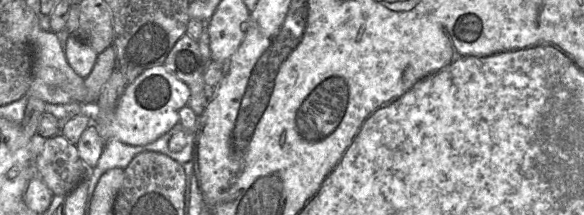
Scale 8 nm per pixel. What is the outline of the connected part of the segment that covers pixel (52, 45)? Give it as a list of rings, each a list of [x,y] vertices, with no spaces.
[[[41,28],[34,31],[34,38],[31,41],[33,77],[28,96],[35,96],[50,104],[85,103],[87,89],[84,85],[84,78],[71,68],[63,51],[63,39],[67,36],[64,30],[59,33]]]

